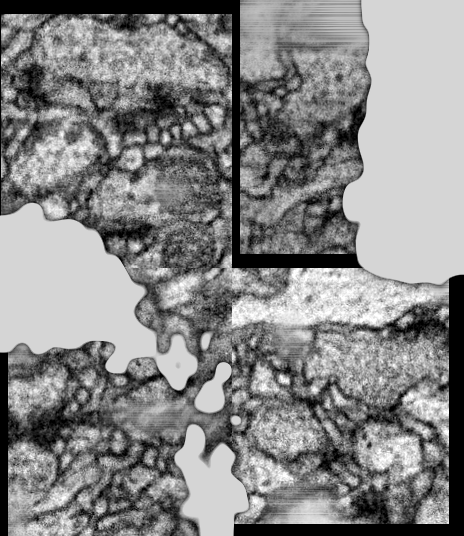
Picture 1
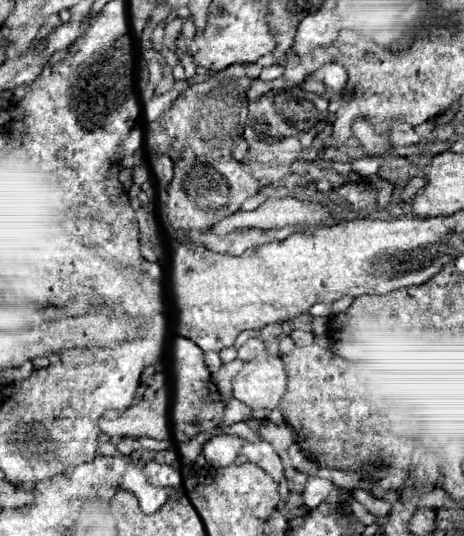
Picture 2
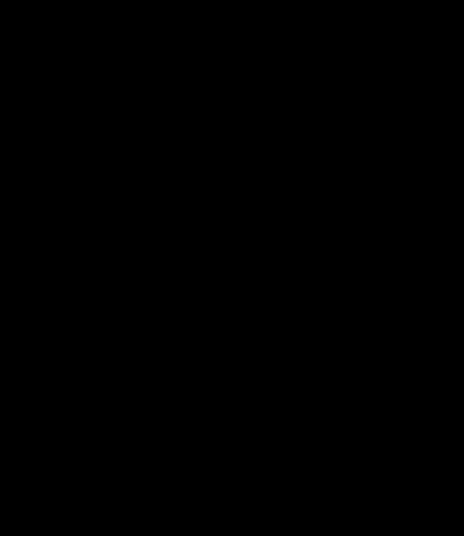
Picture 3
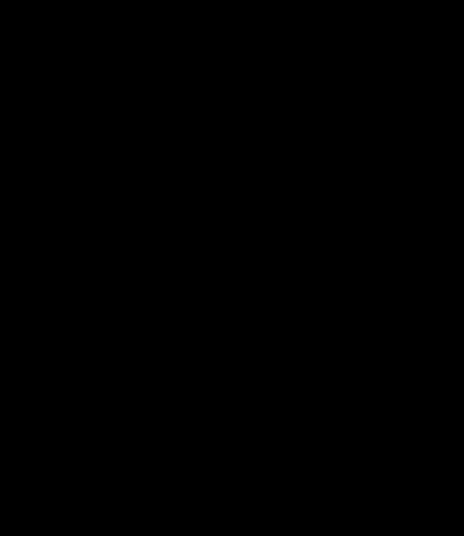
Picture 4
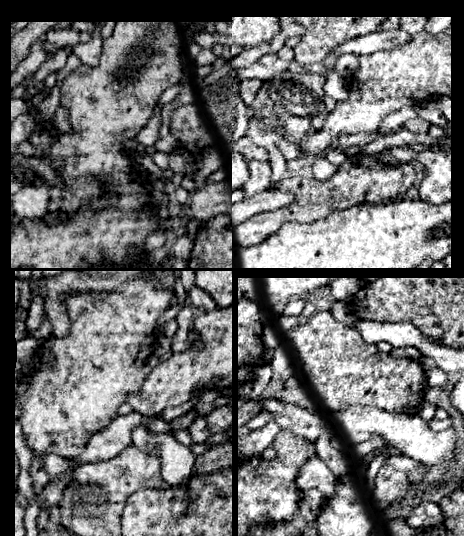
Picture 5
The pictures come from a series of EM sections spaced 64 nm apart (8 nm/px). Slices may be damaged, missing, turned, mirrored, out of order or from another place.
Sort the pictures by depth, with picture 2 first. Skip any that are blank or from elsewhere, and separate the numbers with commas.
2, 5, 1

